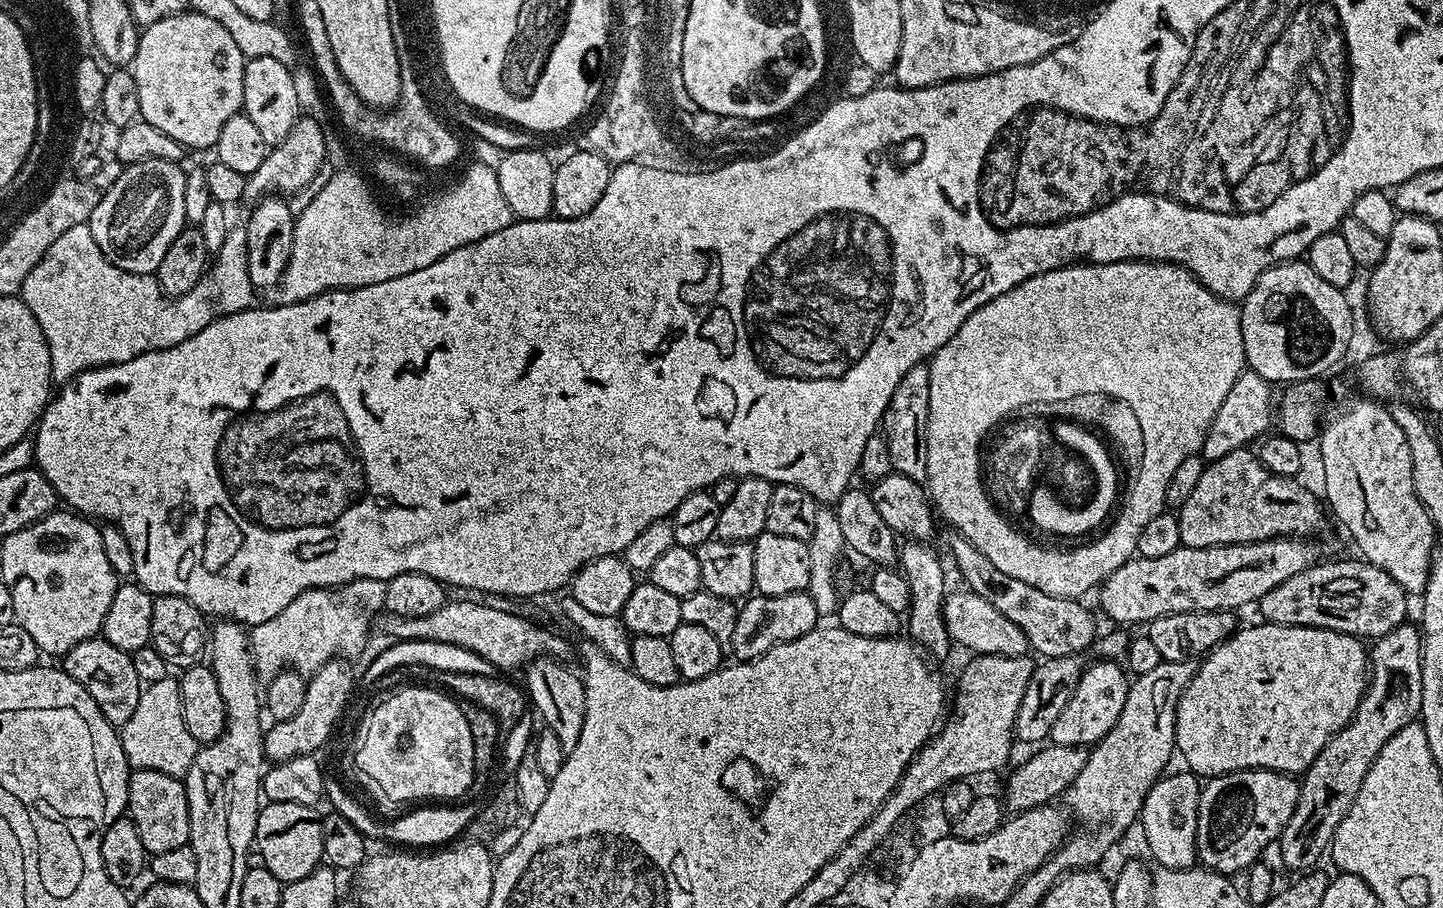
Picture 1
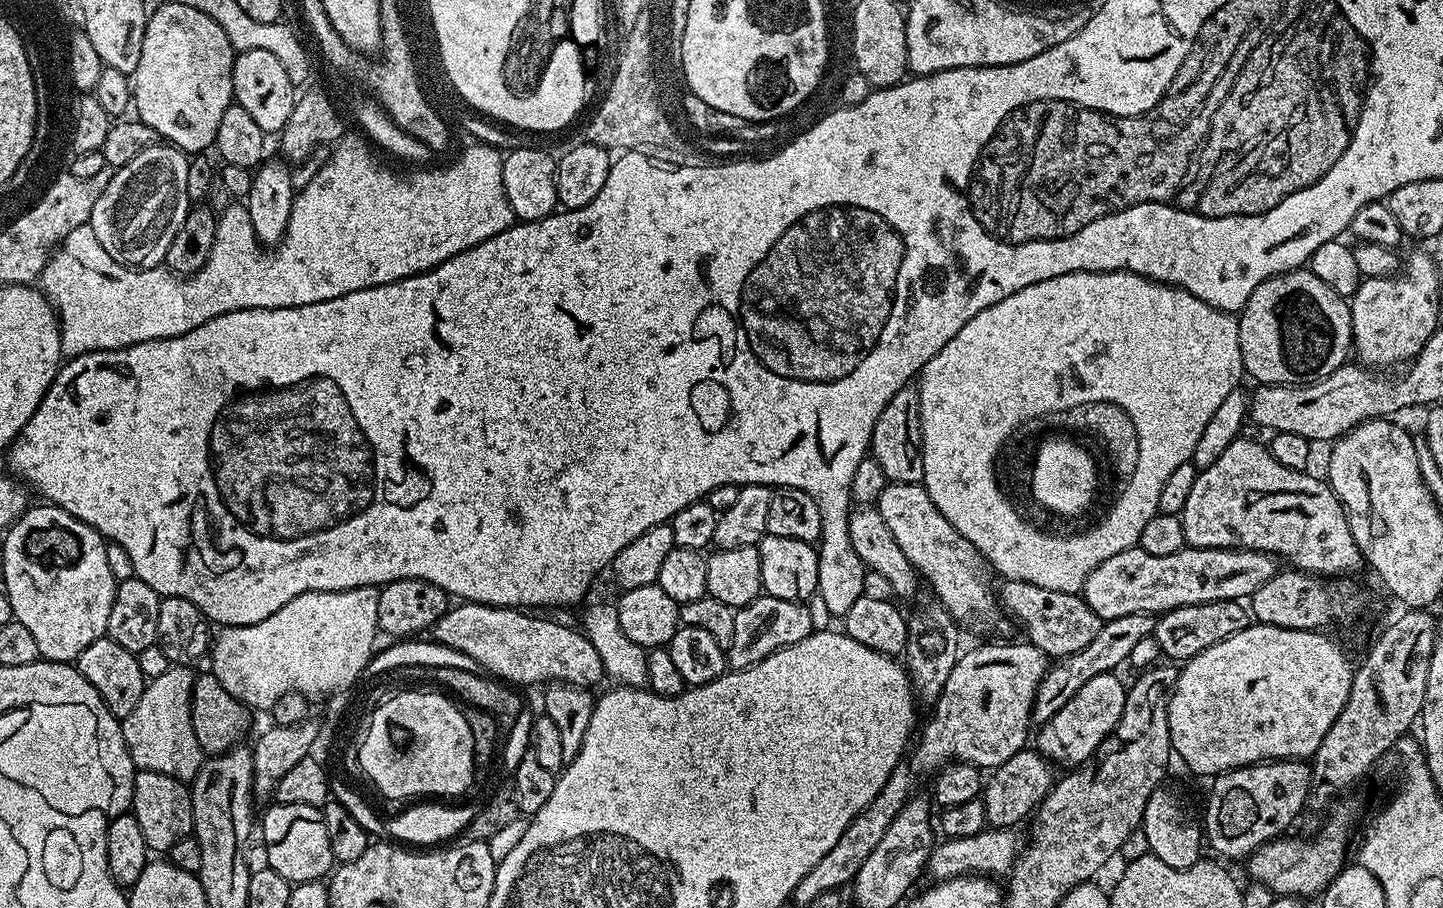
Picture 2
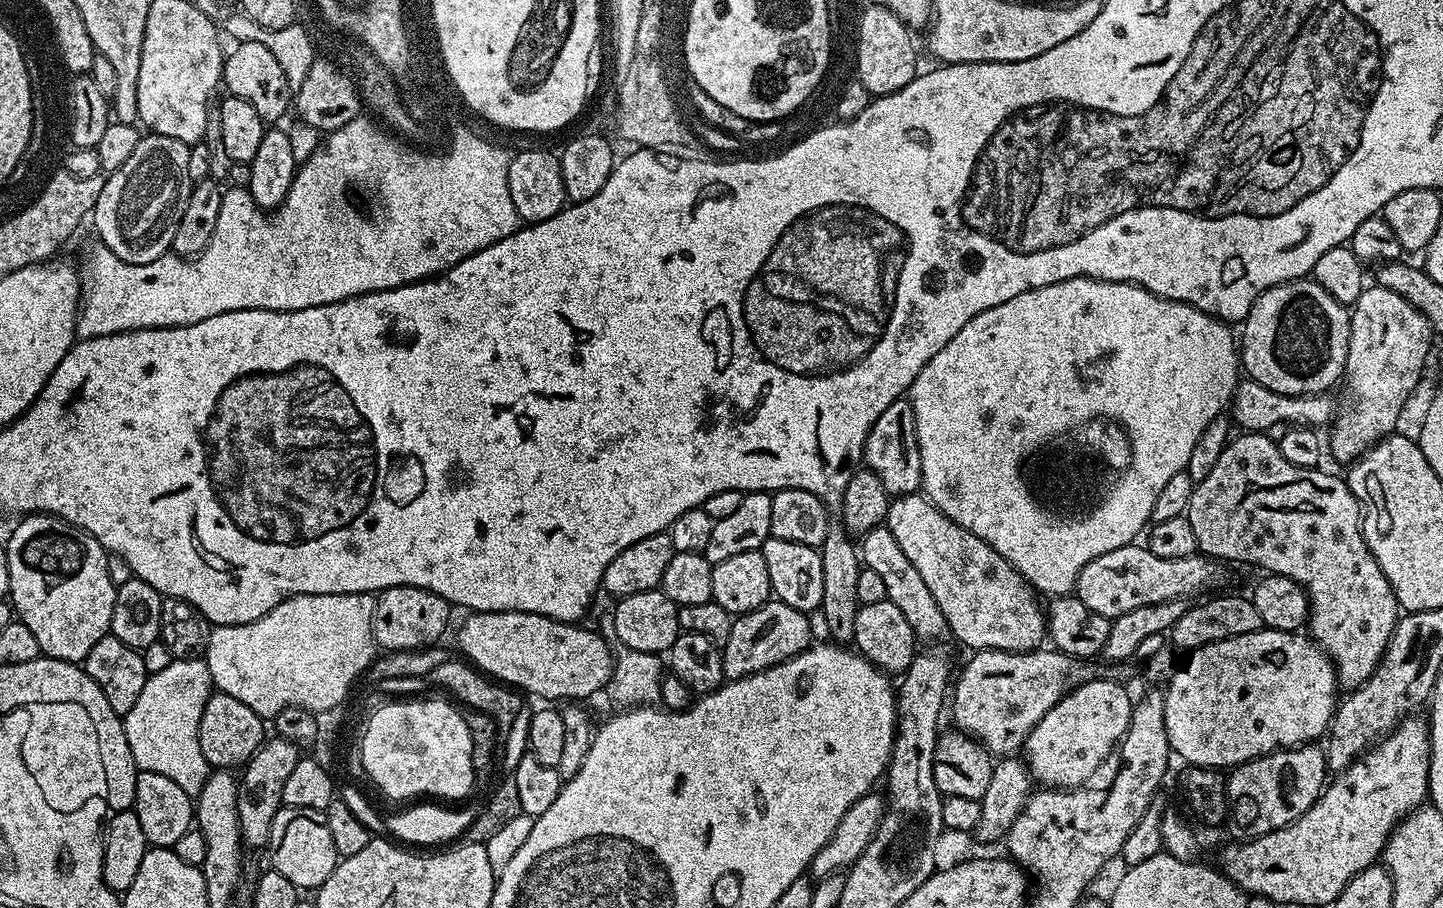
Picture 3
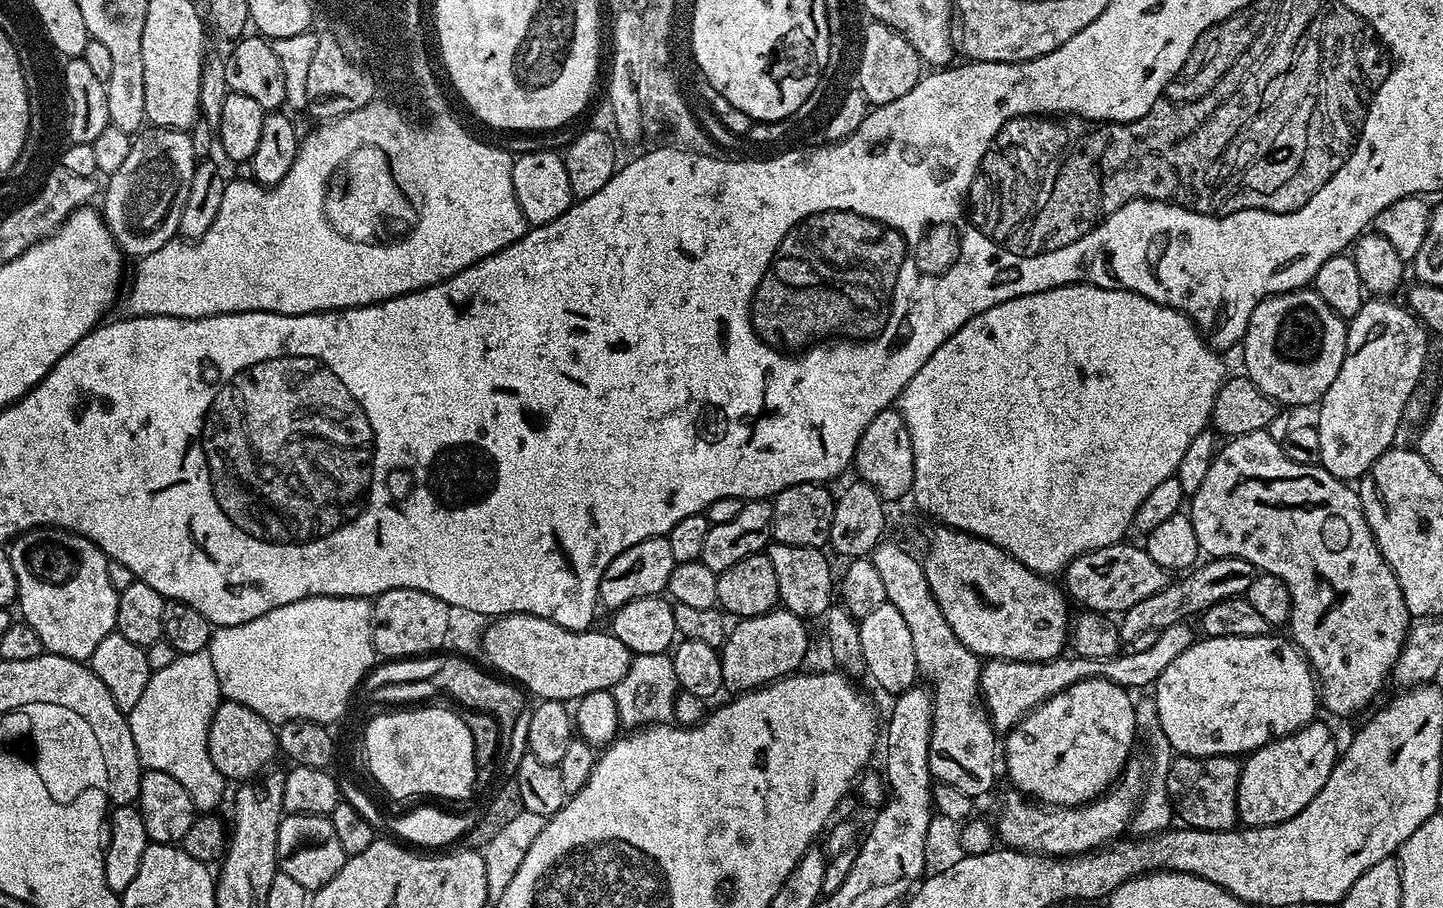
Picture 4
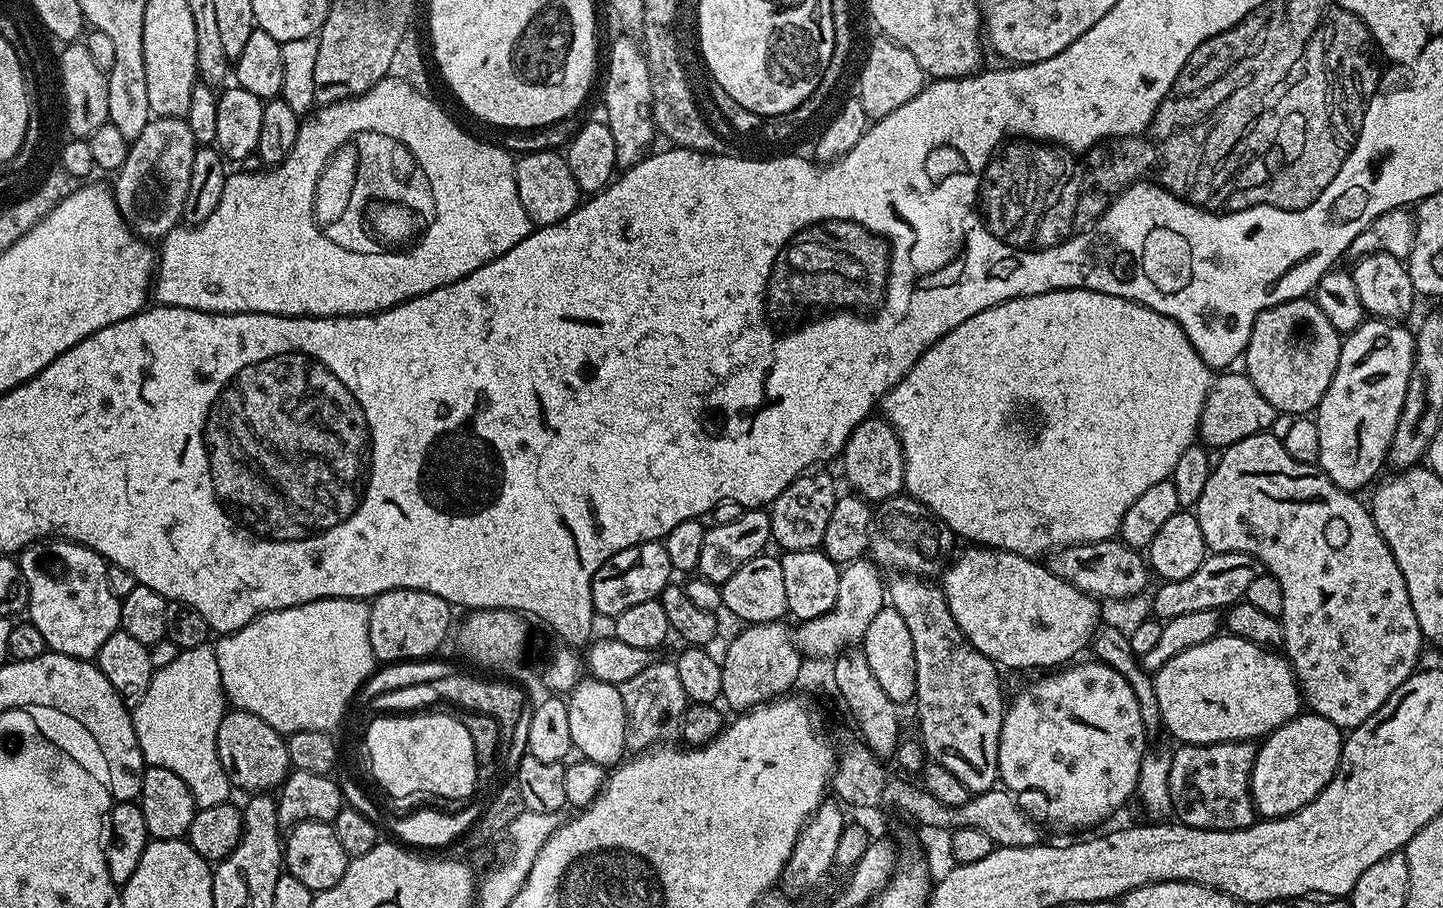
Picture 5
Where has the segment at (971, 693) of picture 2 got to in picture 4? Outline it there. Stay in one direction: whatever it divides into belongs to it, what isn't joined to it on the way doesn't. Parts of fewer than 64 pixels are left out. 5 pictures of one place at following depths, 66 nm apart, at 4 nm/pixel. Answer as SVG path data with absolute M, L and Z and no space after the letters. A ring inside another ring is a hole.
M1185 622L1166 626L1166 630L1156 633L1154 646L1147 650L1125 651L1123 654L1111 656L1109 660L1098 658L1082 658L1075 654L1061 654L1052 660L993 660L989 659L980 670L980 694L982 703L992 719L992 726L997 730L1011 730L1020 720L1037 708L1043 700L1054 694L1074 686L1079 680L1109 680L1129 690L1148 690L1156 683L1156 679L1192 644L1198 636L1193 625Z

